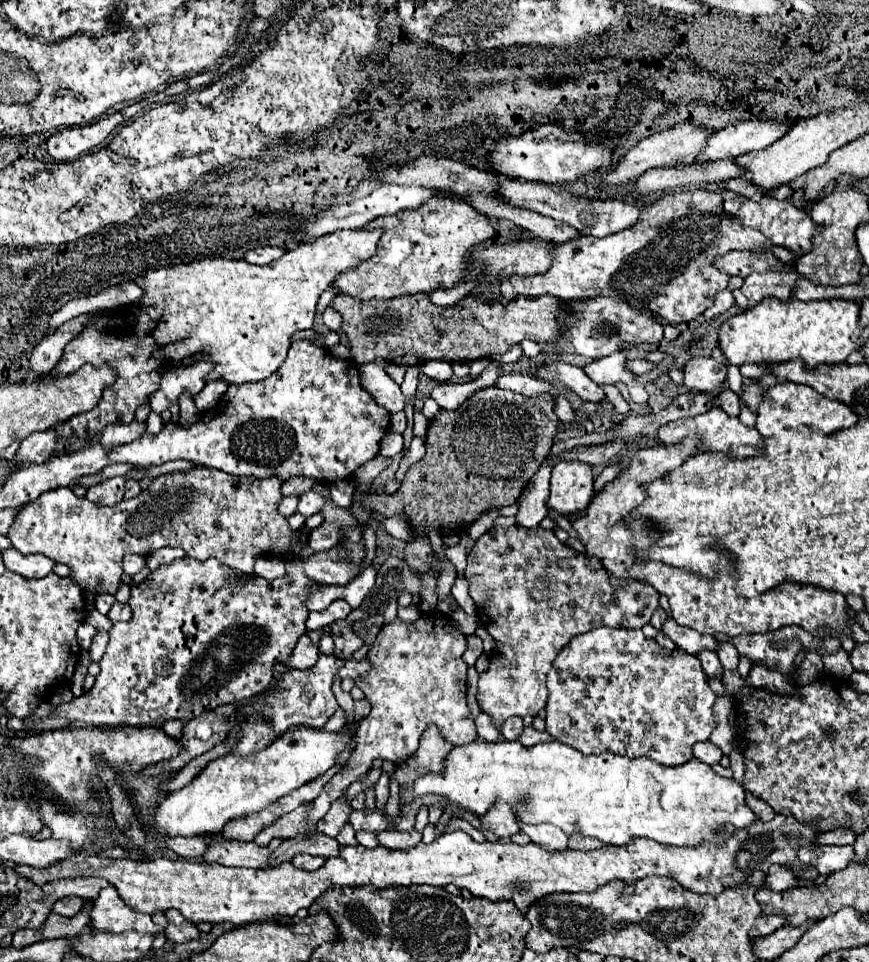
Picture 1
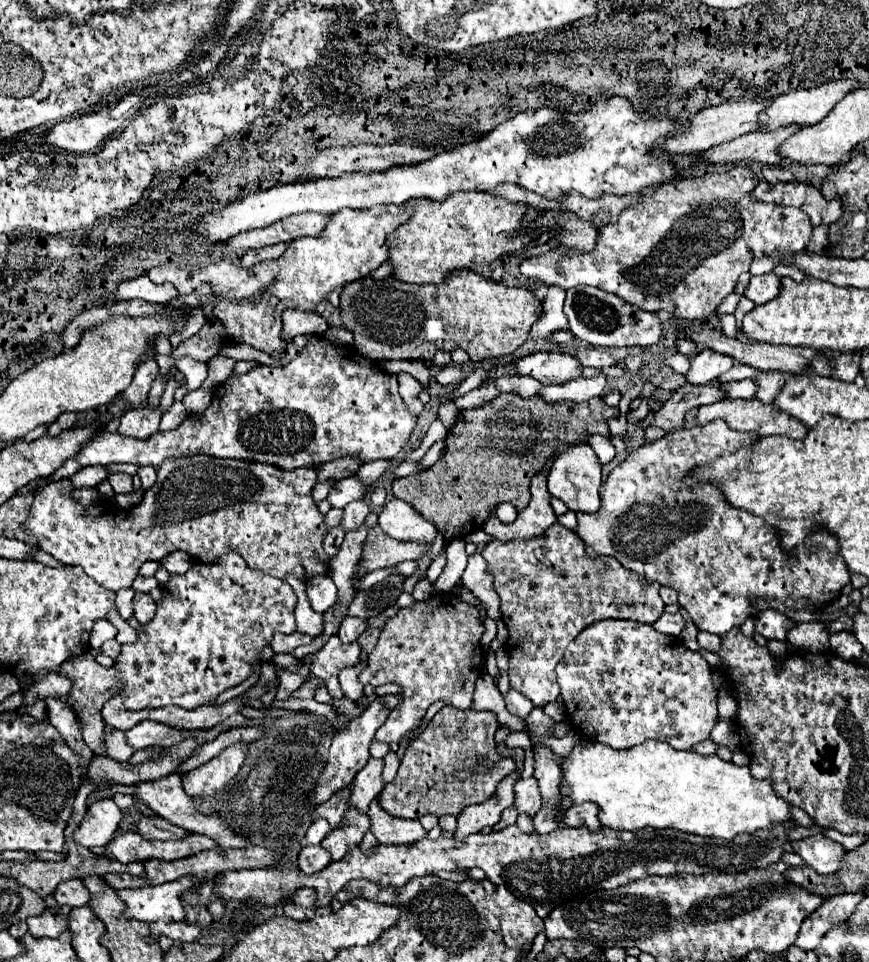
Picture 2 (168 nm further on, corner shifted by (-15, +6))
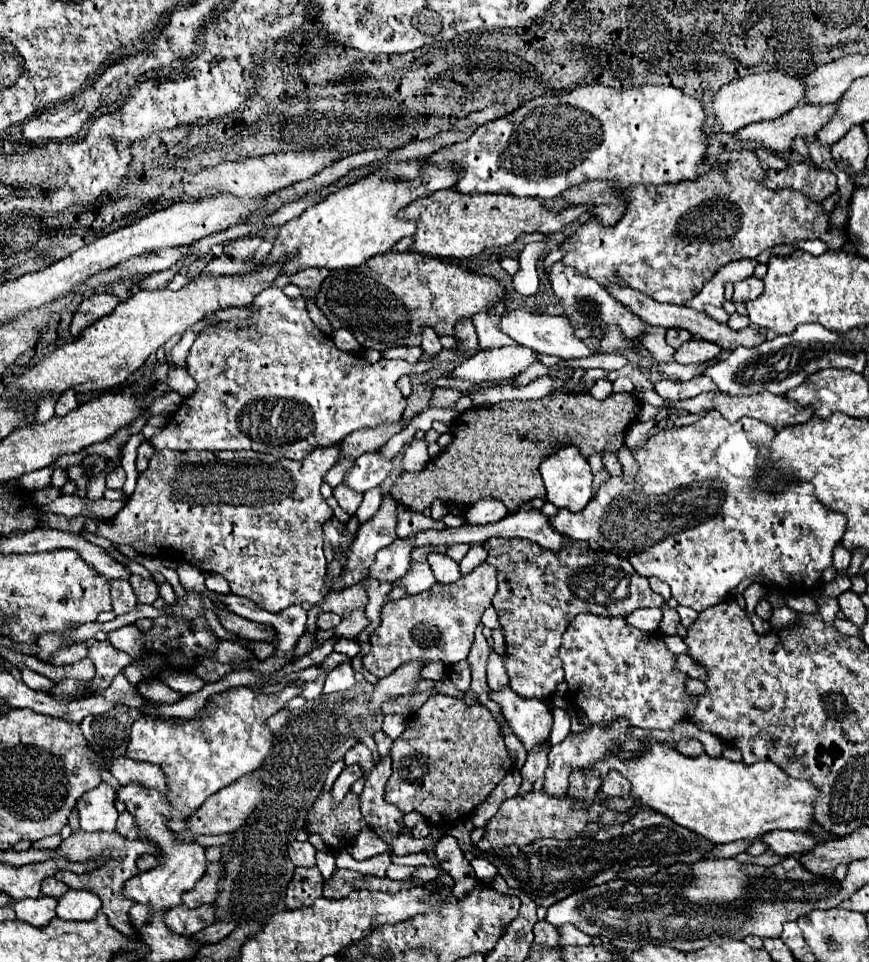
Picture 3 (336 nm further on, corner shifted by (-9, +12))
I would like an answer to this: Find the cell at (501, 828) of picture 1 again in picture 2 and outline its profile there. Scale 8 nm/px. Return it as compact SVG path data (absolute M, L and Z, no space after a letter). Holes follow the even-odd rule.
M519 778L515 782L515 804L513 808L519 812L519 814L529 814L529 816L535 816L541 808L541 800L539 800L539 790L537 790L537 784L535 784L535 778Z

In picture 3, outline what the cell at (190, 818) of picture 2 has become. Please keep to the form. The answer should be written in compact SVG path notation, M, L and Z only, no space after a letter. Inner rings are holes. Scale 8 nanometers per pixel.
M109 758L109 772L119 780L119 784L141 782L145 786L153 786L165 790L163 770L157 764L149 762L135 762L131 758Z

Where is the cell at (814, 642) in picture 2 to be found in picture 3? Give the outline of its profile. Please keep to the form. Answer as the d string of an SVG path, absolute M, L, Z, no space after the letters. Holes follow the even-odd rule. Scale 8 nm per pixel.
M779 606L779 608L773 608L773 614L771 614L771 626L773 628L789 628L793 626L793 622L797 620L797 612L787 608L787 606Z

